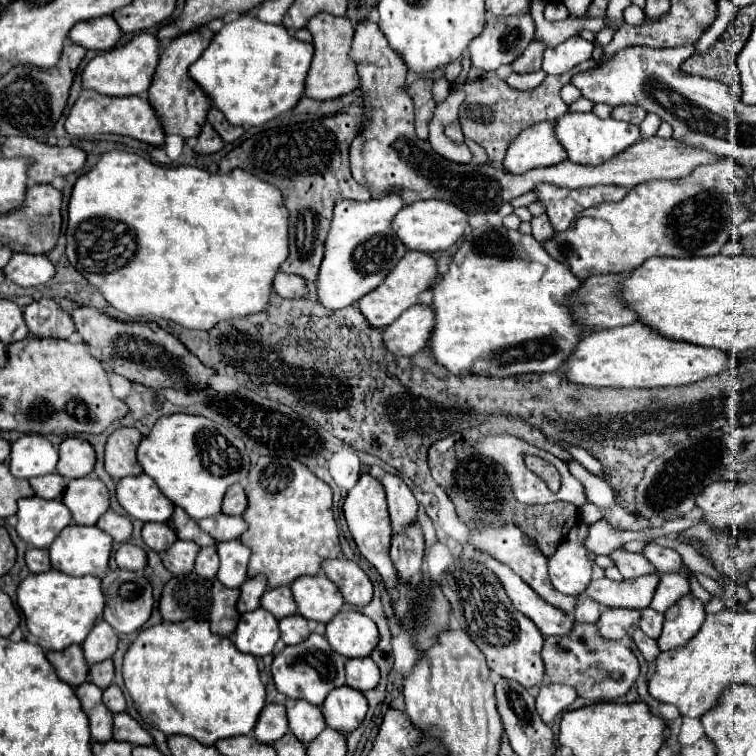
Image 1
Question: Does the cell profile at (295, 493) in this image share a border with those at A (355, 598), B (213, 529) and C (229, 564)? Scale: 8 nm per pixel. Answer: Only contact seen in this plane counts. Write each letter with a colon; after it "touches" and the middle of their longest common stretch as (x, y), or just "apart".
A: touches (327, 558)
B: touches (246, 524)
C: touches (250, 555)

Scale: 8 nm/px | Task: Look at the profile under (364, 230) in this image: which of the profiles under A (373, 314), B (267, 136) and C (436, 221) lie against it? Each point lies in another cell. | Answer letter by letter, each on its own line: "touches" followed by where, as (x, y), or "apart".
A: touches (384, 279)
B: touches (327, 233)
C: touches (394, 229)

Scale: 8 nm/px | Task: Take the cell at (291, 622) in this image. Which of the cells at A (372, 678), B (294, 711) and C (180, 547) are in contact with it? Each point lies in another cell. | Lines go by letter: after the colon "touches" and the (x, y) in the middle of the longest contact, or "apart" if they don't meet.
A: apart
B: apart
C: apart

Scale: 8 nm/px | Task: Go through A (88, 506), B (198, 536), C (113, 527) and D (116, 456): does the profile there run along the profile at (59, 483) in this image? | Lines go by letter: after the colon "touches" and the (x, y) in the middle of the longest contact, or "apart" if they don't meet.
A: touches (64, 489)
B: apart
C: apart
D: apart

